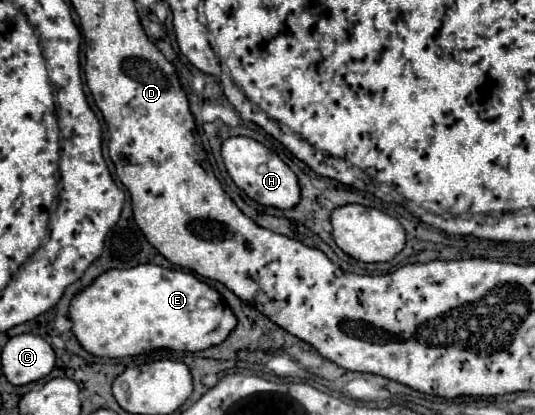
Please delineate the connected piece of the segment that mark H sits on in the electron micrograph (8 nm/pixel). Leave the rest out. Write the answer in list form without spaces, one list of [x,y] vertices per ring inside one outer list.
[[[244,136],[228,138],[222,144],[222,158],[224,158],[224,166],[226,166],[228,174],[232,176],[232,180],[236,182],[236,186],[242,188],[258,204],[274,206],[280,210],[290,210],[300,202],[300,186],[298,186],[296,174],[278,158],[278,154],[274,150],[266,148],[264,144],[260,144],[252,138],[244,138]]]

